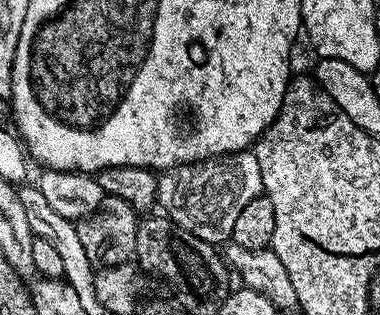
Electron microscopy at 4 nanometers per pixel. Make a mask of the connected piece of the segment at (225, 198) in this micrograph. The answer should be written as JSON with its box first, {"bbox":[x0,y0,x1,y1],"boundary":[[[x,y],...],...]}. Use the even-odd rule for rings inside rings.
{"bbox":[157,150,263,246],"boundary":[[[243,150],[163,171],[158,176],[157,203],[160,208],[162,204],[161,211],[175,224],[196,234],[196,238],[218,246],[230,240],[240,210],[263,192],[260,162],[256,162],[253,150]]]}

